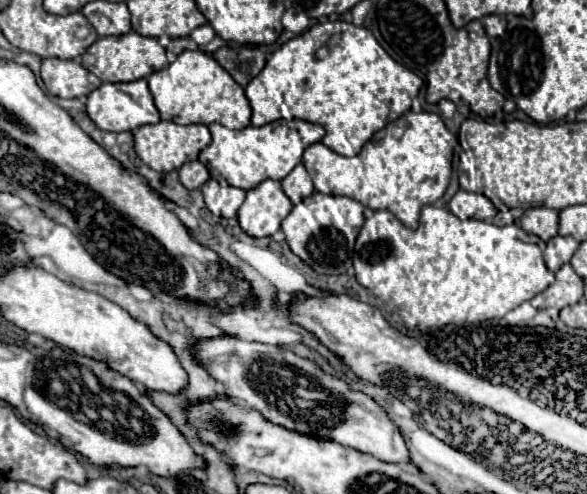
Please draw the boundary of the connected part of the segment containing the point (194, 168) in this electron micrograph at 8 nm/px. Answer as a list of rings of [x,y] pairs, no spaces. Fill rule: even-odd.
[[[198,160],[184,164],[184,166],[178,170],[178,174],[180,174],[180,182],[182,182],[188,190],[200,188],[200,186],[210,178],[208,168],[206,168],[204,164],[200,164]]]

